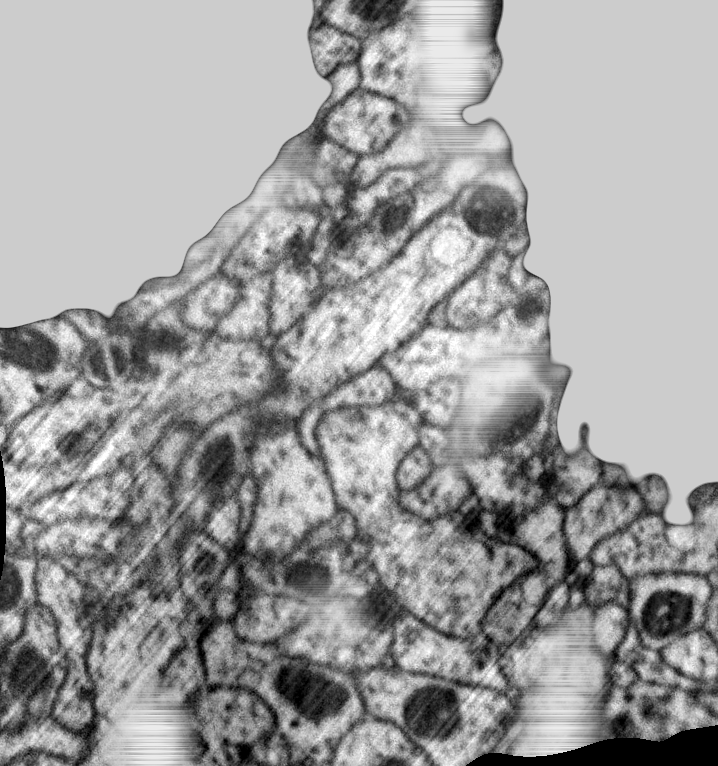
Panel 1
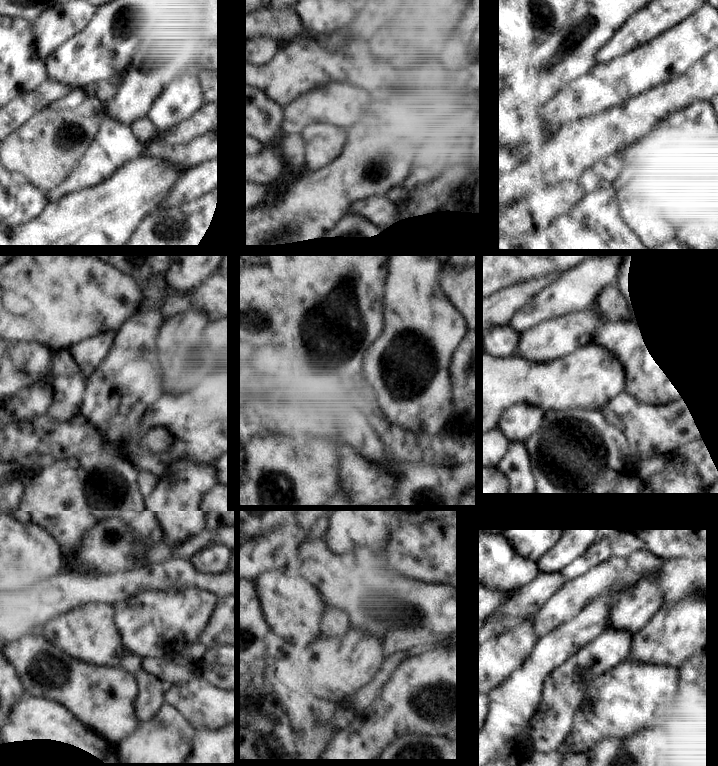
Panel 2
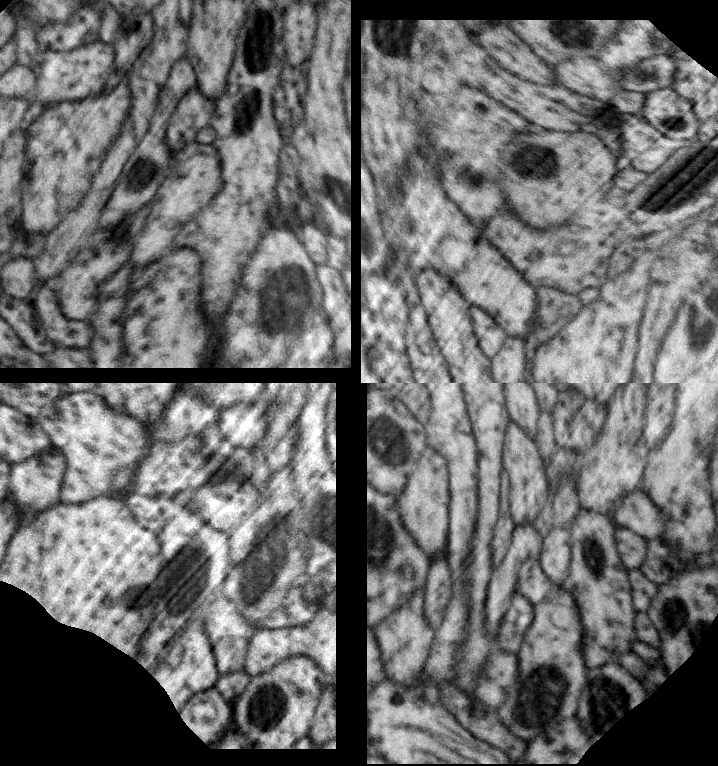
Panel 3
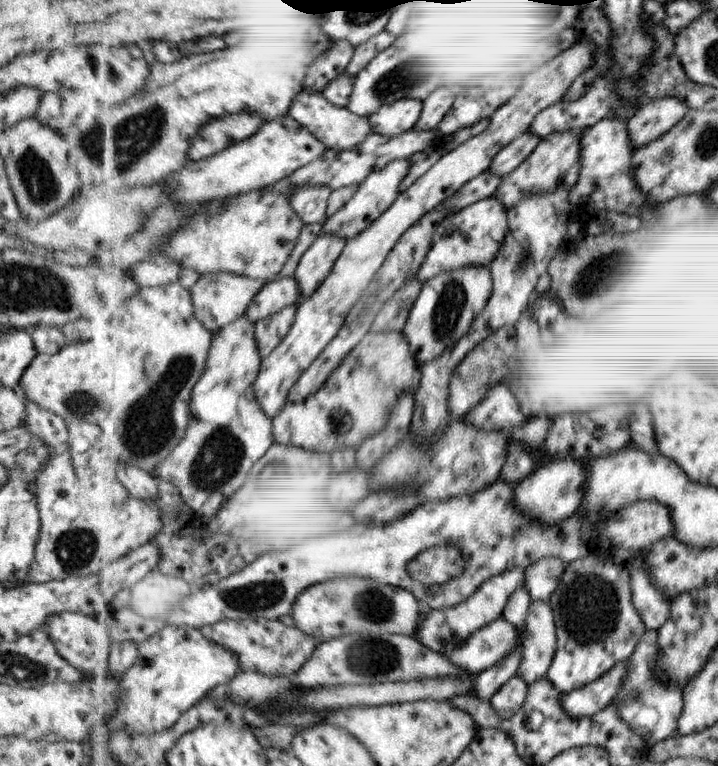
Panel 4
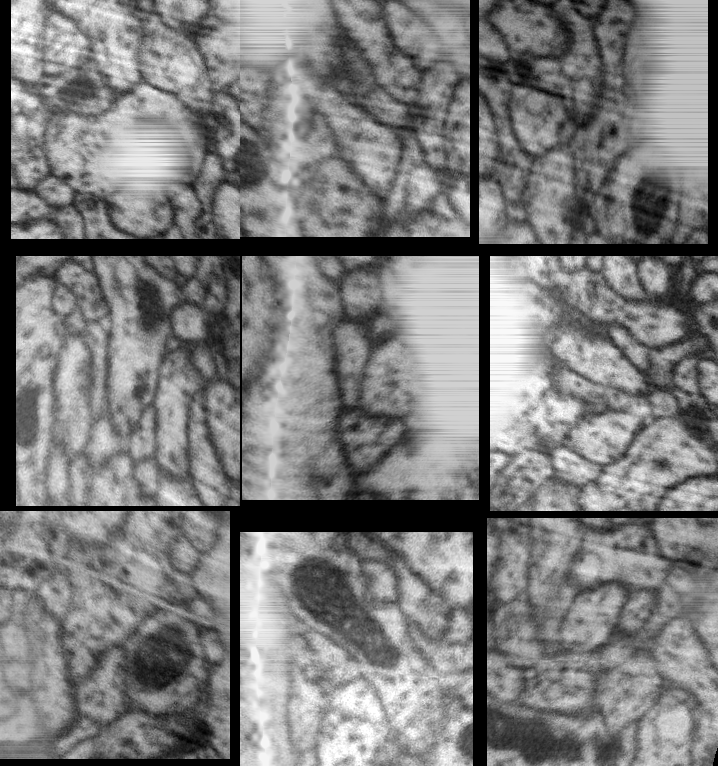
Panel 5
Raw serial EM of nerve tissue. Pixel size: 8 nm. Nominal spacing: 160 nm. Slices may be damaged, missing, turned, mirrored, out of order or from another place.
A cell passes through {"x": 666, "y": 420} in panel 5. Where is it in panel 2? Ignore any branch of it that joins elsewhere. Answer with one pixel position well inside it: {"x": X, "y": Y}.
{"x": 104, "y": 698}

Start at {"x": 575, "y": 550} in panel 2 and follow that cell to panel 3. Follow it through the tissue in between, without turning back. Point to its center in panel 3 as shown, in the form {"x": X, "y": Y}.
{"x": 532, "y": 585}

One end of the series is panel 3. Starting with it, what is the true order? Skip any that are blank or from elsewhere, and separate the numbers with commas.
3, 4, 2, 1, 5

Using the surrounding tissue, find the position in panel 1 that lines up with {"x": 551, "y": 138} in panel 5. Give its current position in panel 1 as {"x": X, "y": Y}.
{"x": 655, "y": 489}

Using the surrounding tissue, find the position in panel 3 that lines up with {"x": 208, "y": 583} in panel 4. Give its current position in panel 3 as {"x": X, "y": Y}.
{"x": 271, "y": 88}

